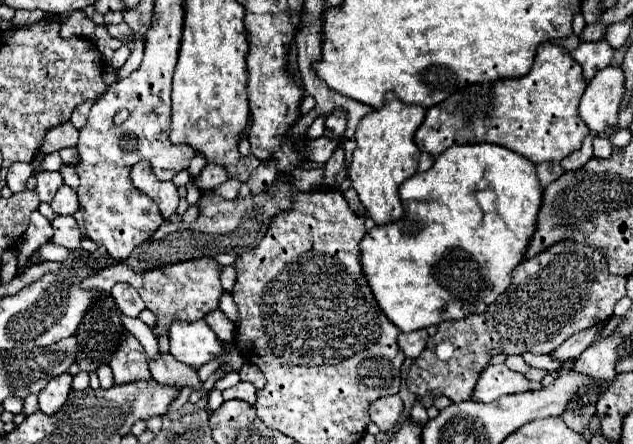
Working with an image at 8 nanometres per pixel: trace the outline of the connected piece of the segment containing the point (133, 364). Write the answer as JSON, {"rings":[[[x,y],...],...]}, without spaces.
{"rings":[[[128,330],[122,332],[120,344],[110,358],[110,368],[114,370],[116,384],[152,378],[146,364],[146,352],[142,344],[136,340],[136,336]]]}

